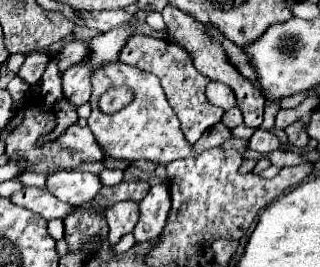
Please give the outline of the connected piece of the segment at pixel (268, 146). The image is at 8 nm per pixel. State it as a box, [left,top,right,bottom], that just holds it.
[248,130,280,154]

